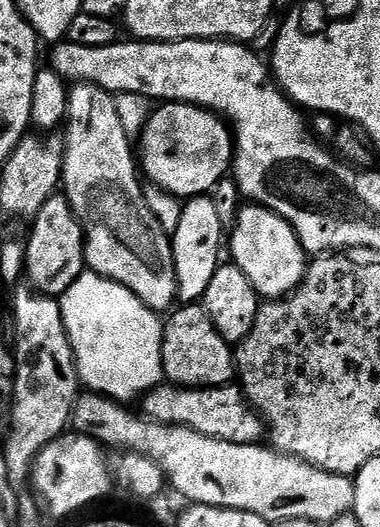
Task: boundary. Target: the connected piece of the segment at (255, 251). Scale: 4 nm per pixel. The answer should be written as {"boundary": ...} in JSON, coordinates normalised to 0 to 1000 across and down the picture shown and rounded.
{"boundary":[[[647,387],[642,395],[626,402],[624,419],[611,431],[608,448],[600,452],[597,472],[613,478],[608,488],[611,501],[624,503],[639,514],[639,522],[650,522],[650,529],[661,529],[661,537],[671,545],[671,552],[697,567],[737,567],[761,562],[782,539],[803,526],[808,509],[808,482],[803,471],[792,465],[782,440],[771,436],[771,429],[761,427],[734,408],[724,408],[708,397],[697,397],[689,389]]]}

